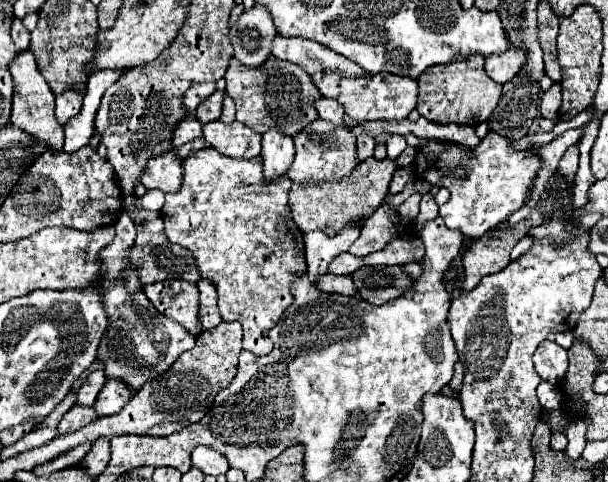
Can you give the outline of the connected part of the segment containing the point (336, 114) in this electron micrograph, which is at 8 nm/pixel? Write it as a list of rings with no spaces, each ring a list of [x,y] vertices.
[[[321,98],[315,102],[315,108],[319,112],[321,118],[329,120],[333,124],[341,124],[341,126],[347,126],[343,120],[344,109],[341,104],[337,104],[335,100],[329,100],[329,98]]]

